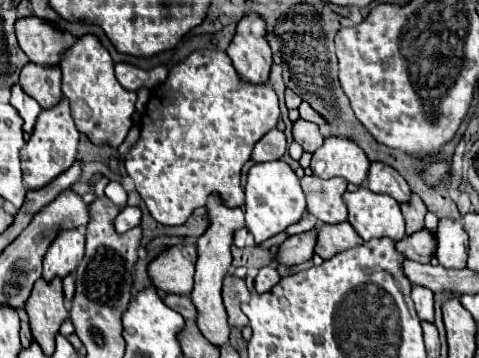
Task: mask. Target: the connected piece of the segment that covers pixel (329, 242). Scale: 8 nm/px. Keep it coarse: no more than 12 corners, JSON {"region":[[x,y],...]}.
{"region":[[347,221],[319,225],[315,253],[329,259],[363,243]]}

